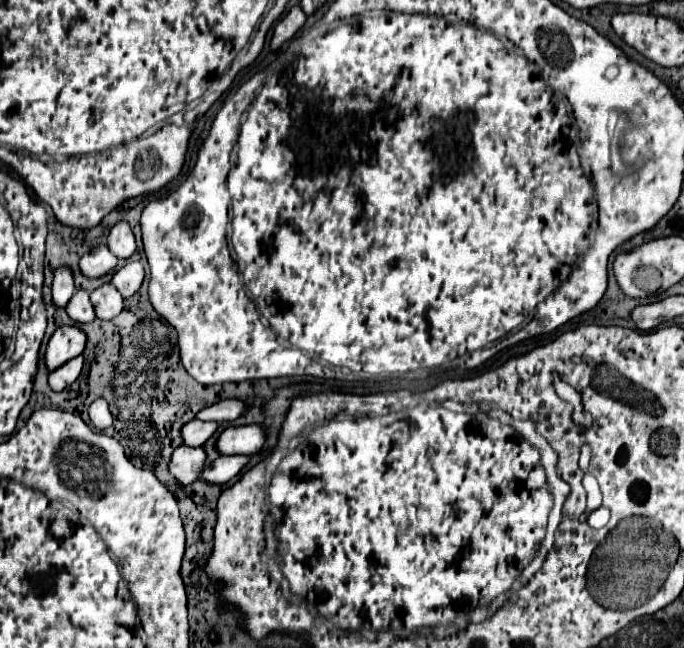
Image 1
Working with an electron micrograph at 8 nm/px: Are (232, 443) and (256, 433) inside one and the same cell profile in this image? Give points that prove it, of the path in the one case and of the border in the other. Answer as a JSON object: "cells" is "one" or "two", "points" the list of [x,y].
{"cells":"one","points":[[245,443]]}

